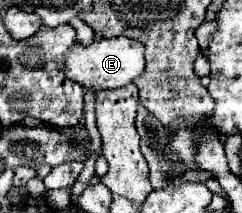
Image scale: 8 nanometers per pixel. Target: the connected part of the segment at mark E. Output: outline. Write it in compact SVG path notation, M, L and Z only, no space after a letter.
M110 37L110 39L94 41L90 47L78 45L76 49L70 49L66 53L66 73L72 81L80 81L80 85L84 87L116 89L132 83L136 77L144 73L146 69L144 53L146 53L146 45L128 37Z

